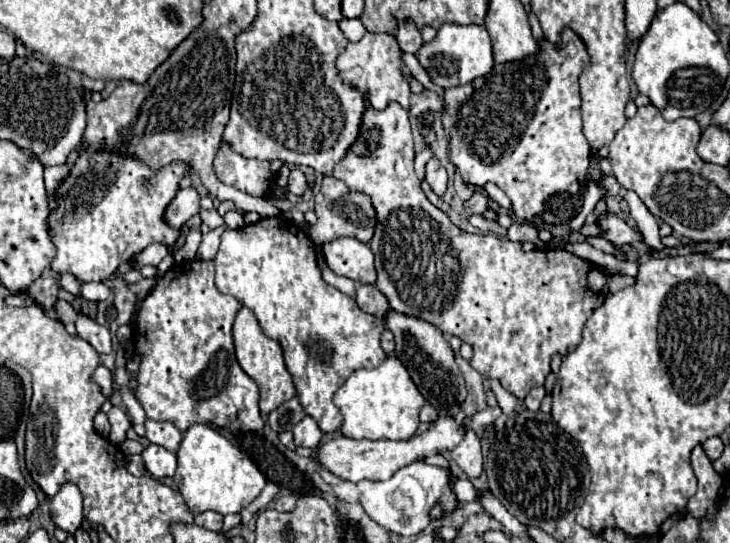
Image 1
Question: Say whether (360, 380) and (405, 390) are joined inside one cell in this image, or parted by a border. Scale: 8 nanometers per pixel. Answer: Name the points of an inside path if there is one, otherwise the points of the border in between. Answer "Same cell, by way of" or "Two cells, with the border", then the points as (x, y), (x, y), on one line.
Same cell, by way of (388, 383), (399, 396)

